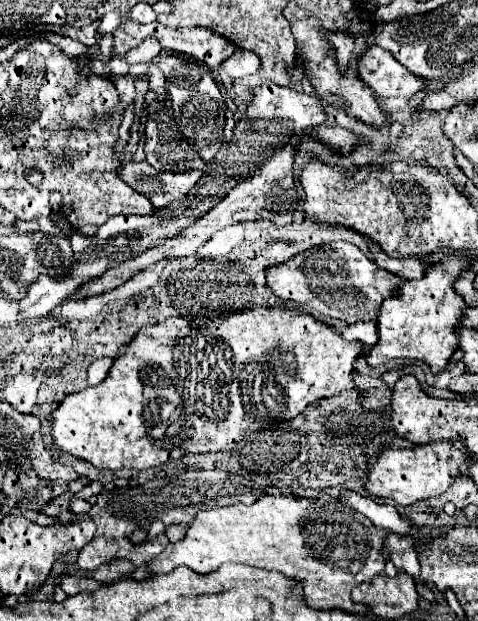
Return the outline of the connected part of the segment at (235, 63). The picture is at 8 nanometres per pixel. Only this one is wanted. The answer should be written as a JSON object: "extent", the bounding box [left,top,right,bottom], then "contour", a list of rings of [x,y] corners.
{"extent":[222,48,260,78],"contour":[[[238,48],[230,58],[226,58],[222,62],[222,68],[232,78],[244,78],[244,76],[250,76],[250,74],[258,72],[258,68],[260,68],[260,56],[254,54],[254,52],[250,52],[250,50]]]}

